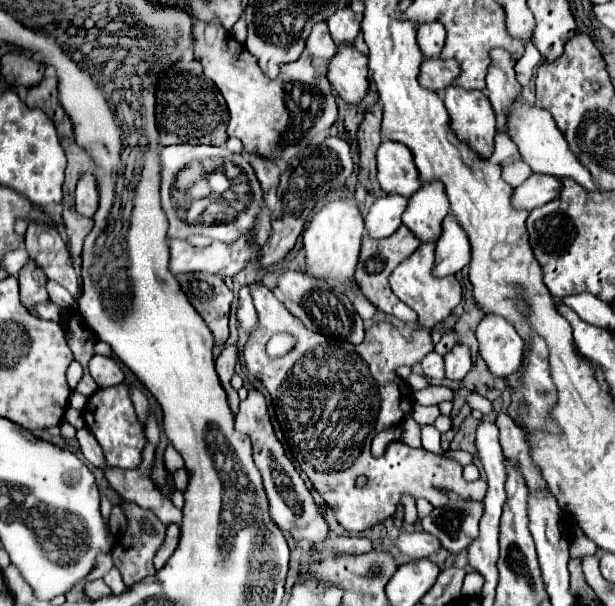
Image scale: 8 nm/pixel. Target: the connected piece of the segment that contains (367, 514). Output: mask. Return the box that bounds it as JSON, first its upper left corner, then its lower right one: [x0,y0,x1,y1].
[244,281,486,533]

